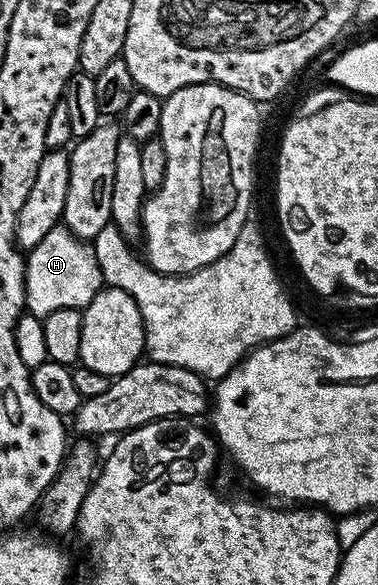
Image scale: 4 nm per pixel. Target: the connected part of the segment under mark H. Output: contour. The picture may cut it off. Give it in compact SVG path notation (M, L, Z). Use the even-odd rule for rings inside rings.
M62 224L53 227L49 236L45 236L41 244L37 244L29 251L25 261L27 263L25 310L40 320L46 318L49 312L57 312L57 308L79 310L88 306L93 296L97 296L97 292L104 289L103 273L97 264L94 245L71 233Z

